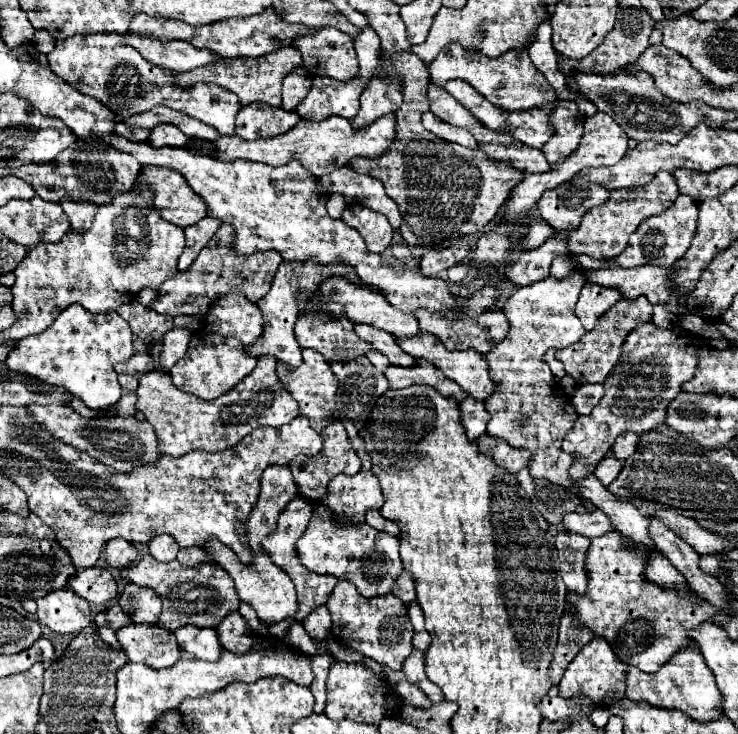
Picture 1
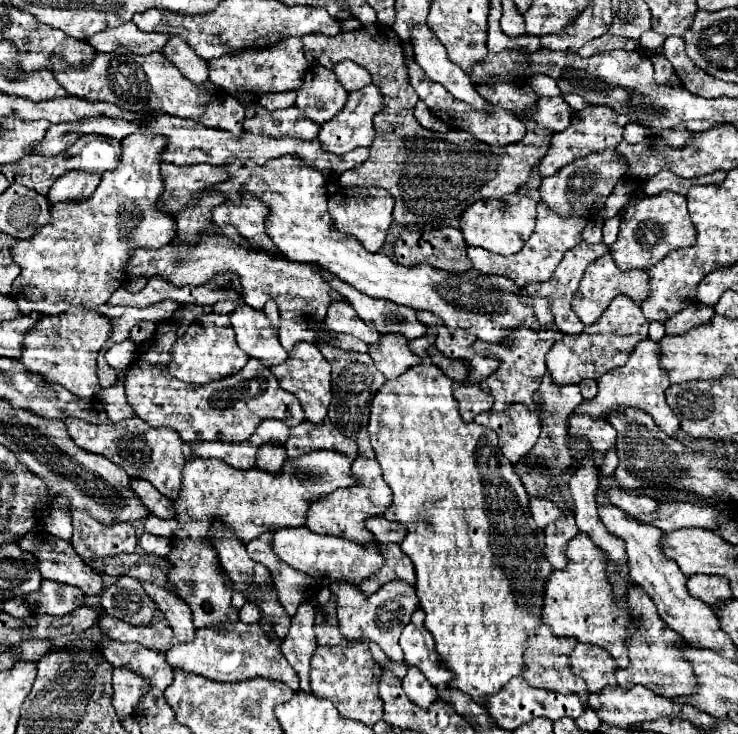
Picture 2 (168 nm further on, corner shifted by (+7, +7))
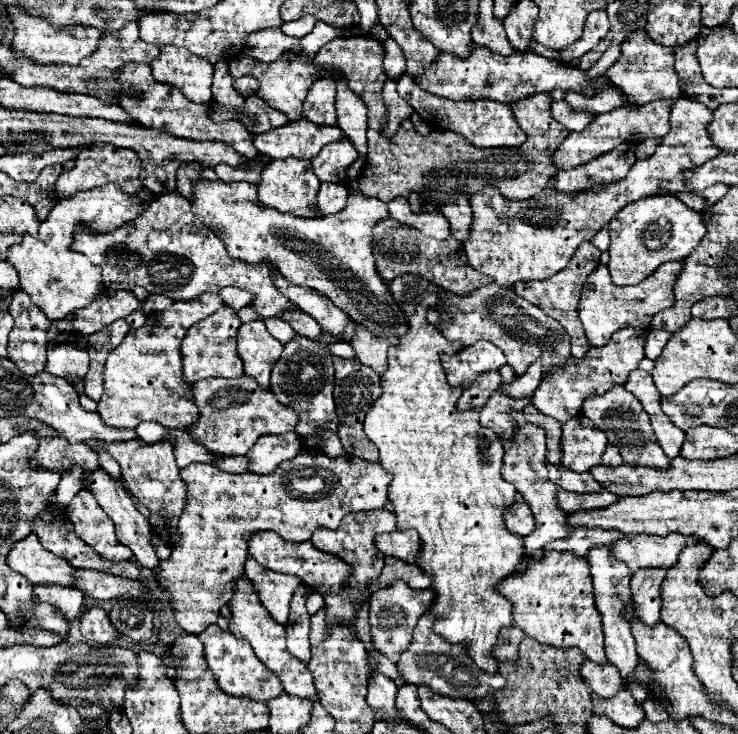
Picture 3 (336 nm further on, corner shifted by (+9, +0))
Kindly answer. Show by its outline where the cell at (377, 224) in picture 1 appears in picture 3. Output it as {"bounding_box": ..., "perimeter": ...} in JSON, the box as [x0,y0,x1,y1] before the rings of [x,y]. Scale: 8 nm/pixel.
{"bounding_box":[192,178,408,336],"perimeter":[[[200,178],[194,188],[192,188],[192,212],[198,216],[206,228],[210,228],[224,244],[230,256],[236,260],[244,260],[250,264],[258,264],[262,260],[274,262],[274,266],[290,280],[292,284],[308,286],[318,290],[320,294],[328,296],[340,310],[350,314],[350,318],[356,324],[366,324],[372,332],[378,332],[378,336],[404,336],[408,326],[406,318],[400,308],[396,308],[396,302],[388,294],[386,282],[378,276],[374,268],[374,256],[372,256],[372,246],[370,246],[370,236],[374,230],[374,224],[380,218],[388,218],[390,214],[386,212],[386,202],[368,198],[362,192],[350,192],[346,208],[334,216],[324,216],[324,218],[300,218],[294,214],[282,214],[274,208],[262,206],[256,194],[256,186],[250,182],[222,182],[222,180],[204,180]]]}

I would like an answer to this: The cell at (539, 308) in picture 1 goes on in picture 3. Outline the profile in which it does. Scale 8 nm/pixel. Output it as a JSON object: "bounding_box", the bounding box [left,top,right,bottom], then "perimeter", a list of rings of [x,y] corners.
{"bounding_box":[504,362,542,398],"perimeter":[[[534,362],[524,376],[518,376],[512,384],[506,384],[506,386],[504,386],[504,392],[506,392],[508,396],[514,396],[514,398],[532,396],[534,390],[538,388],[540,380],[542,380],[542,364]]]}

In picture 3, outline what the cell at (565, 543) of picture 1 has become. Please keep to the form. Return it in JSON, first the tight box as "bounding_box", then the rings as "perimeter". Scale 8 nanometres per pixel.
{"bounding_box":[500,412,572,560],"perimeter":[[[522,412],[514,414],[516,420],[516,432],[512,440],[500,438],[504,446],[504,464],[502,464],[502,478],[506,482],[512,482],[516,490],[522,494],[524,502],[530,506],[536,528],[530,536],[524,538],[524,548],[528,554],[532,554],[532,560],[540,560],[544,556],[544,546],[558,538],[568,538],[572,528],[566,524],[566,514],[556,506],[556,484],[550,482],[546,472],[546,444],[544,444],[544,430],[536,424],[526,422]]]}

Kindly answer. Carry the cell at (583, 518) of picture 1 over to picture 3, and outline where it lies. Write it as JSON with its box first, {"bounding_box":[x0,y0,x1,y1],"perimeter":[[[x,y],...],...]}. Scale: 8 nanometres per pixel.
{"bounding_box":[504,502,534,538],"perimeter":[[[514,502],[514,504],[506,506],[504,524],[516,536],[522,536],[522,538],[528,536],[534,530],[534,516],[530,512],[530,506],[524,502]]]}

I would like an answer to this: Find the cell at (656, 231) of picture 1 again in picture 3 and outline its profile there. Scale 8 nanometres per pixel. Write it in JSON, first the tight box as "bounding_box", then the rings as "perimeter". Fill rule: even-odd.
{"bounding_box":[608,196,706,286],"perimeter":[[[654,196],[636,200],[622,208],[610,222],[610,262],[608,270],[616,286],[640,284],[660,264],[670,260],[684,260],[698,246],[706,234],[706,226],[700,212],[690,210],[676,196]],[[650,216],[650,218],[638,218]]]}

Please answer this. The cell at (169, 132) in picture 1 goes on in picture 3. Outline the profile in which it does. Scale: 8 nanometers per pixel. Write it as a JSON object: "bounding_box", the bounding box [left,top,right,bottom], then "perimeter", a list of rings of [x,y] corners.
{"bounding_box":[10,184,154,320],"perimeter":[[[106,184],[100,188],[80,192],[78,196],[60,200],[50,210],[48,218],[40,224],[40,232],[36,238],[24,236],[24,242],[10,250],[10,262],[20,278],[20,290],[24,290],[50,320],[62,320],[74,310],[90,304],[90,300],[94,300],[94,296],[98,296],[98,292],[102,290],[100,272],[88,262],[86,256],[70,252],[70,240],[74,238],[74,228],[78,224],[86,224],[96,232],[112,232],[114,228],[122,226],[126,220],[138,216],[142,208],[148,208],[152,200],[154,194],[148,188],[142,188],[140,194],[130,198],[116,184]]]}

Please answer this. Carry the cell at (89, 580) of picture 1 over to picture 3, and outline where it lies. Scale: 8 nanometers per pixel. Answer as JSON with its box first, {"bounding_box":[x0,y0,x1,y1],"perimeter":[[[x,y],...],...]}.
{"bounding_box":[6,534,74,584],"perimeter":[[[30,534],[26,540],[20,540],[12,544],[10,554],[6,558],[6,564],[28,578],[30,584],[74,584],[74,568],[66,564],[66,560],[54,556],[52,552],[46,552],[38,540],[38,536]]]}

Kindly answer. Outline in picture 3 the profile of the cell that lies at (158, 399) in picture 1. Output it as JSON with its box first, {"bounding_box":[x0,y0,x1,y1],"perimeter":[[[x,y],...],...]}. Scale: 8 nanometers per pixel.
{"bounding_box":[190,376,298,456],"perimeter":[[[250,376],[240,378],[206,378],[198,380],[194,386],[194,398],[200,408],[198,424],[190,428],[190,436],[194,440],[202,440],[210,452],[218,456],[238,456],[246,454],[252,444],[262,434],[286,434],[294,432],[294,422],[298,416],[290,412],[290,408],[278,404],[276,396],[270,390],[258,388],[256,380]]]}

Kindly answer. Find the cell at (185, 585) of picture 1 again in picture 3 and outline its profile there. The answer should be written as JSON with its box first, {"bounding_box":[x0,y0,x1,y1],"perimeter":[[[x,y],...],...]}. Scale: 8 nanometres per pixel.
{"bounding_box":[32,508,140,580],"perimeter":[[[44,508],[44,510],[34,518],[32,532],[40,538],[42,546],[44,546],[48,552],[52,552],[52,554],[64,558],[64,560],[66,560],[70,566],[74,566],[74,568],[110,572],[112,576],[122,576],[122,578],[132,578],[132,580],[138,578],[140,568],[138,568],[134,562],[130,562],[130,560],[126,560],[126,562],[110,562],[110,560],[104,560],[102,556],[98,556],[98,552],[94,552],[94,550],[92,550],[76,532],[74,532],[74,524],[72,524],[70,518],[66,516],[66,510],[50,512],[48,508]]]}

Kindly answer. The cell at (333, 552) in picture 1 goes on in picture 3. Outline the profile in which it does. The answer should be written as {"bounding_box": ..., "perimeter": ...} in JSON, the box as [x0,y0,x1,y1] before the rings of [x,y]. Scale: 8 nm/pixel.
{"bounding_box":[248,532,350,592],"perimeter":[[[254,532],[248,538],[248,554],[262,564],[264,568],[272,572],[282,572],[282,574],[292,574],[298,576],[310,590],[314,592],[340,592],[348,580],[350,566],[346,562],[338,560],[338,556],[330,556],[326,552],[320,552],[318,548],[312,546],[312,542],[302,542],[302,544],[290,544],[282,540],[280,536],[274,536],[274,532]]]}

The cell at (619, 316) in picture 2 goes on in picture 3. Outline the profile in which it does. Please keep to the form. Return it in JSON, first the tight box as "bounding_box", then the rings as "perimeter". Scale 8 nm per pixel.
{"bounding_box":[532,328,646,422],"perimeter":[[[622,328],[618,334],[614,334],[606,346],[602,348],[590,348],[586,358],[570,358],[566,366],[556,368],[552,374],[548,374],[542,384],[536,388],[532,396],[532,404],[544,414],[558,422],[568,422],[570,418],[580,414],[582,402],[594,394],[604,394],[616,384],[624,384],[628,380],[628,374],[638,368],[640,360],[644,358],[644,342],[646,342],[646,330],[640,328]]]}

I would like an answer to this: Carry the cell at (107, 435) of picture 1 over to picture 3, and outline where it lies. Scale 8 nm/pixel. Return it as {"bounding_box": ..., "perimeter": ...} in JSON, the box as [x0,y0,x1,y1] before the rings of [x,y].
{"bounding_box":[90,440,186,546],"perimeter":[[[90,440],[90,448],[104,448],[108,450],[120,464],[126,488],[130,494],[144,504],[150,510],[150,524],[154,528],[154,534],[160,534],[160,540],[166,546],[176,546],[180,534],[178,534],[178,518],[186,506],[186,484],[180,480],[180,468],[174,458],[174,448],[166,442],[156,442],[156,444],[146,444],[142,440],[134,442],[114,442],[114,444],[104,444],[104,442],[94,442]]]}

